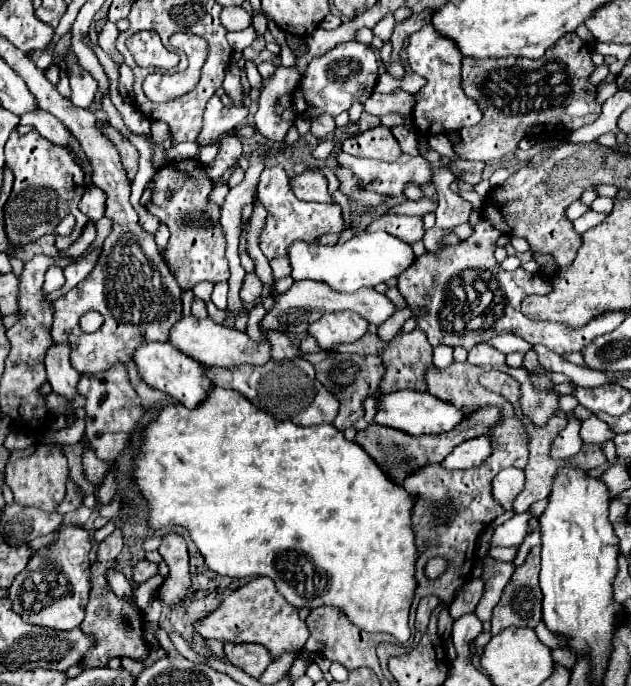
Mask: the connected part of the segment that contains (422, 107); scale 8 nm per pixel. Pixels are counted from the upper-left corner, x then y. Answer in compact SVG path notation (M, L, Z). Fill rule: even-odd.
M428 24L428 28L422 28L420 32L414 32L410 36L410 44L406 52L408 52L410 68L422 78L426 78L426 86L420 90L420 94L414 94L416 98L414 124L420 130L420 134L430 136L444 130L460 130L464 126L474 126L480 122L482 118L480 108L472 98L464 94L460 86L460 62L464 56L456 52L456 44L452 44L452 40L448 40L446 36L436 36L436 28Z

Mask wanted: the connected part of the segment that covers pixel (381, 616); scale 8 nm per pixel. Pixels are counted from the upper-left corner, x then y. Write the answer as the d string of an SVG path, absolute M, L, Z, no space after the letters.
M214 388L208 398L200 404L200 408L186 410L182 404L168 404L164 410L160 410L158 418L146 428L146 442L142 446L140 456L136 458L136 484L142 492L142 496L148 500L150 506L150 526L160 528L168 524L178 524L188 528L192 540L196 542L200 554L204 556L206 564L222 576L232 578L252 578L252 576L268 576L274 580L278 592L288 600L288 604L296 608L320 608L320 606L336 606L344 616L352 620L352 624L358 624L358 628L374 634L374 632L386 632L392 634L398 642L408 642L410 628L408 628L408 612L414 602L416 592L416 556L420 548L416 548L416 536L412 536L412 526L408 520L412 520L412 500L416 496L408 496L406 488L402 484L392 484L388 476L384 476L384 470L360 448L356 442L348 442L340 430L336 430L330 424L322 426L296 426L290 420L276 420L270 414L262 412L258 406L254 406L248 398L244 398L238 392Z

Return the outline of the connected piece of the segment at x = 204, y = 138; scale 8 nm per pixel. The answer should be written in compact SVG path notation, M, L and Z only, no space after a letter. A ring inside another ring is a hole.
M214 96L214 100L210 100L206 104L206 112L204 112L204 128L198 136L196 142L208 142L214 140L218 134L232 130L236 126L240 126L248 116L248 108L224 108L222 100L218 96Z

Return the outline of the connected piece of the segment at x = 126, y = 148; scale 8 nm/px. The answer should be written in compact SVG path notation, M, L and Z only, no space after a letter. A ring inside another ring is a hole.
M104 126L104 136L108 136L114 142L114 146L118 148L118 152L122 156L122 166L126 168L128 178L134 180L134 176L138 172L138 158L140 158L136 146L126 136L122 136L122 132L116 130L114 126Z

